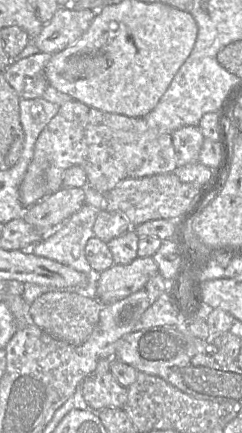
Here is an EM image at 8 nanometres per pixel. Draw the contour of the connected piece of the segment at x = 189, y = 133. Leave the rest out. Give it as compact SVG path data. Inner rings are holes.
M184 126L171 133L178 166L199 162L204 137L198 126Z

